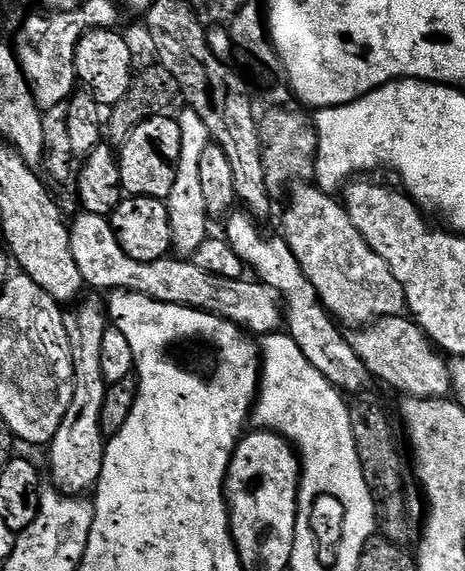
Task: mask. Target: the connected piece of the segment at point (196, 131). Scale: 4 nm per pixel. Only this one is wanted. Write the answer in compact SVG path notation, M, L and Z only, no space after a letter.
M183 109L183 114L177 115L180 124L180 160L176 168L176 184L172 184L172 192L166 197L168 220L172 224L172 250L178 256L192 256L200 244L208 237L206 225L211 225L212 219L204 206L203 188L200 184L200 160L204 148L212 143L204 120L192 109Z

